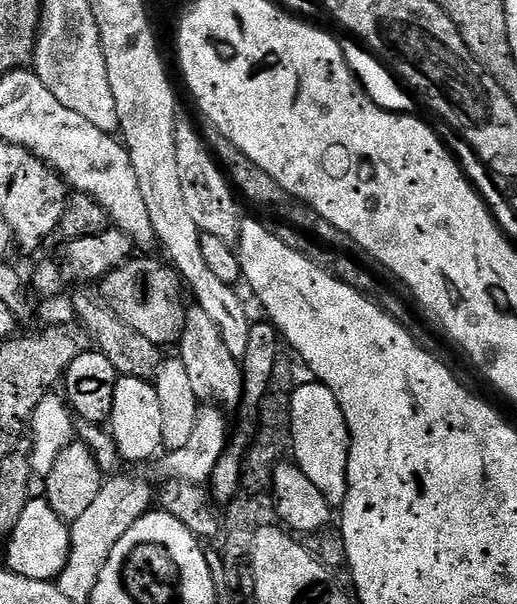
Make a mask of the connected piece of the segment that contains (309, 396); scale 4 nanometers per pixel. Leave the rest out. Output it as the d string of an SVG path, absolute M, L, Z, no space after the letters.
M319 383L300 385L291 398L293 442L291 456L303 474L319 489L319 494L334 506L345 503L347 466L349 465L349 431L341 403L327 386Z

